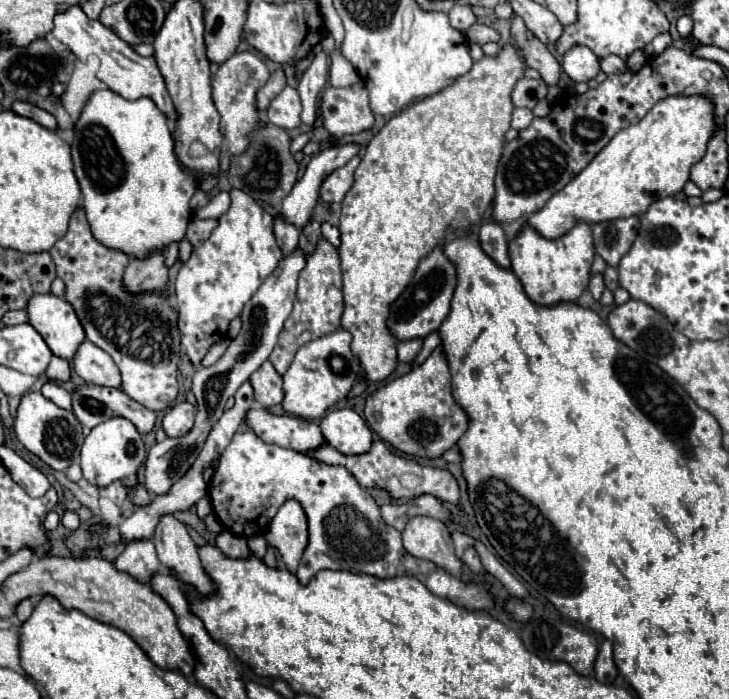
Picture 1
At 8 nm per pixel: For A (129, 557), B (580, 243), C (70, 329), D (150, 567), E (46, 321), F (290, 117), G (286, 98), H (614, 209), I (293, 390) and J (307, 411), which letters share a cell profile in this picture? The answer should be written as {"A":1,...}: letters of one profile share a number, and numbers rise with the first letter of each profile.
{"A":1,"B":2,"C":3,"D":1,"E":3,"F":4,"G":4,"H":5,"I":6,"J":6}

